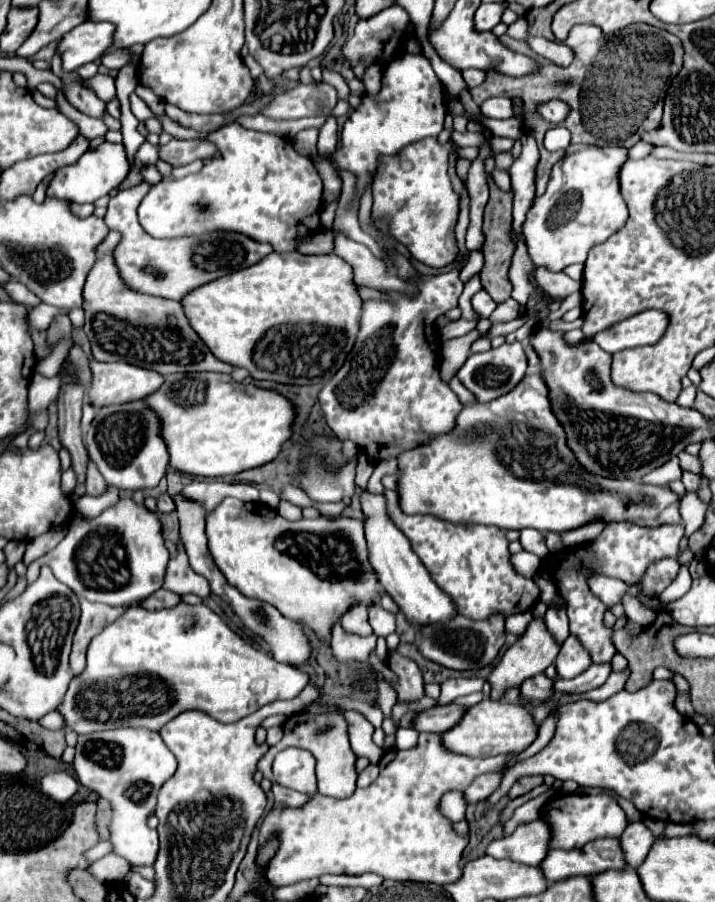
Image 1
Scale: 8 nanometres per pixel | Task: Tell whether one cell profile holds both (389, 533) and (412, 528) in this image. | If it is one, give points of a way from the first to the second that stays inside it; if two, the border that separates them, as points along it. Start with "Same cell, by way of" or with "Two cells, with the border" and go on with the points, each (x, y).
Two cells, with the border (384, 493), (387, 508), (393, 522), (409, 539), (413, 552), (429, 571), (431, 580), (438, 584), (441, 590), (446, 592), (448, 597), (451, 598)

